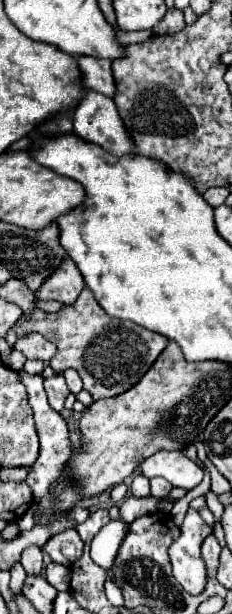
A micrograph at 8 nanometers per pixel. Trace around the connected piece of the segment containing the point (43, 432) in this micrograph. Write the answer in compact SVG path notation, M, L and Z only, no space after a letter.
M20 372L20 378L28 390L28 398L30 398L30 408L34 412L34 422L36 422L36 430L40 436L40 456L32 466L32 472L28 474L26 482L34 492L34 502L38 504L42 500L42 496L48 492L48 488L60 478L64 464L70 460L72 450L70 450L70 436L68 436L68 422L50 408L46 392L44 392L44 378L42 376L30 376L26 372Z

